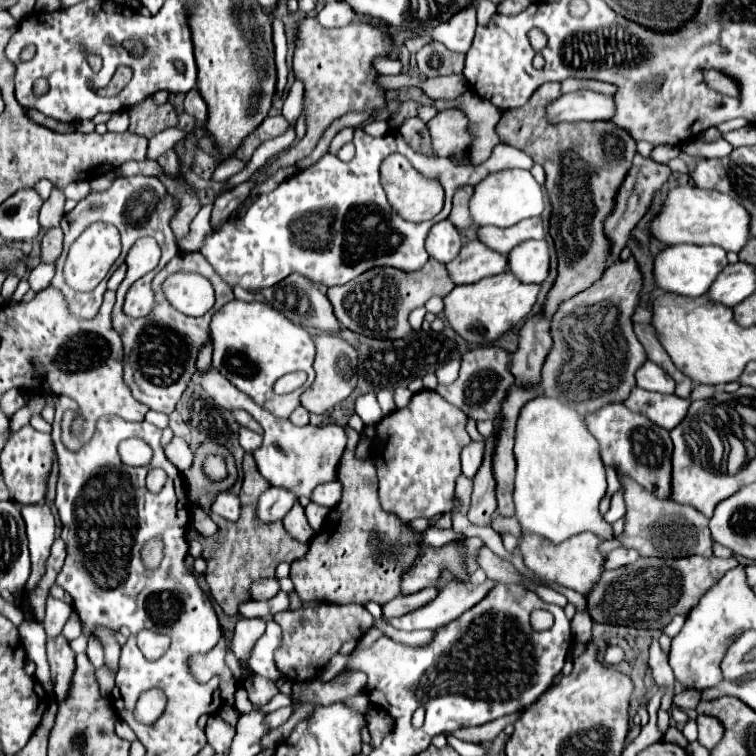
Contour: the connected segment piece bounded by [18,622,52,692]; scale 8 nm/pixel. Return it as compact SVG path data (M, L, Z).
M22 622L20 638L26 650L26 656L36 664L36 678L44 684L44 688L50 692L52 690L52 680L50 680L50 670L46 662L46 632L40 626L40 622Z

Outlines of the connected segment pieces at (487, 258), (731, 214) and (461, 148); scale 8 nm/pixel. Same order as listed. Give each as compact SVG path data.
M472 240L464 244L456 260L446 264L454 284L474 284L482 278L504 272L506 266L508 266L508 256L490 250L480 240Z
M678 186L670 190L662 214L652 222L652 234L654 238L666 242L666 244L716 244L724 250L740 252L750 236L750 212L742 204L738 204L732 196L716 192L716 190L702 190L698 186Z
M460 110L438 112L430 122L428 130L432 136L432 150L436 156L468 154L472 142L470 120Z

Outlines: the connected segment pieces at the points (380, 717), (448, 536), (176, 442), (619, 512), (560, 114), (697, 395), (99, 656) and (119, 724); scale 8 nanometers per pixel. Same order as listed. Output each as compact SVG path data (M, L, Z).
M378 708L368 710L368 732L372 734L372 748L378 748L386 734L392 730L392 718Z
M428 526L424 530L424 542L428 542L428 546L432 548L440 548L440 546L446 546L450 542L458 542L458 540L464 540L466 536L456 532L456 530L440 530L436 526Z
M174 436L172 442L166 446L166 458L168 458L180 472L184 472L184 470L188 470L188 468L192 466L192 452L190 452L188 444L186 444L182 438L178 438L178 436Z
M612 496L612 504L610 504L610 510L604 514L604 520L608 524L614 524L618 518L622 518L626 512L626 504L624 504L624 498L622 496Z
M578 90L578 92L570 92L564 94L562 98L556 100L556 104L550 104L550 120L552 122L578 122L578 120L610 120L616 114L616 102L614 96L606 96L606 94L598 94L592 90Z
M698 384L698 386L694 386L694 390L690 394L690 400L692 402L694 400L704 400L704 398L710 398L712 394L716 394L716 386L702 386L702 384Z
M96 636L88 638L88 650L86 650L90 662L94 664L94 668L102 668L104 666L104 646Z
M118 719L115 722L115 732L117 736L120 738L124 738L124 740L128 740L128 742L134 742L136 740L136 734L133 730L121 719Z

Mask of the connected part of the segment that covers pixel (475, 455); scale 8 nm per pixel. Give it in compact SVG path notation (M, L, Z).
M470 442L462 450L462 474L472 480L478 474L482 460L484 460L484 444L482 442Z

